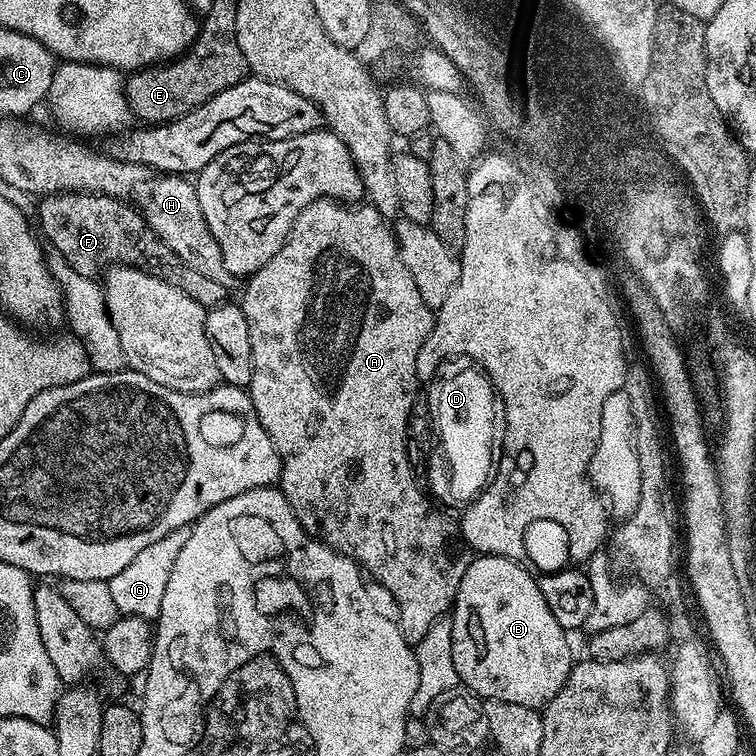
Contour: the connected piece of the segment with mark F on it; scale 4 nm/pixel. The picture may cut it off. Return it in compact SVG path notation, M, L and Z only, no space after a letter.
M57 192L49 194L39 201L35 219L40 220L41 229L39 228L39 231L42 236L42 231L44 231L43 239L47 243L58 246L58 250L62 250L62 258L66 258L66 262L70 262L70 266L74 266L74 270L78 270L78 274L95 277L113 266L137 268L143 272L151 272L171 280L174 286L178 286L186 294L190 294L190 298L194 298L194 302L198 302L206 310L215 304L225 303L225 285L214 282L214 278L206 278L184 265L170 250L170 246L162 243L158 234L154 230L150 230L150 226L144 221L139 211L133 205L131 208L123 199L87 192Z

